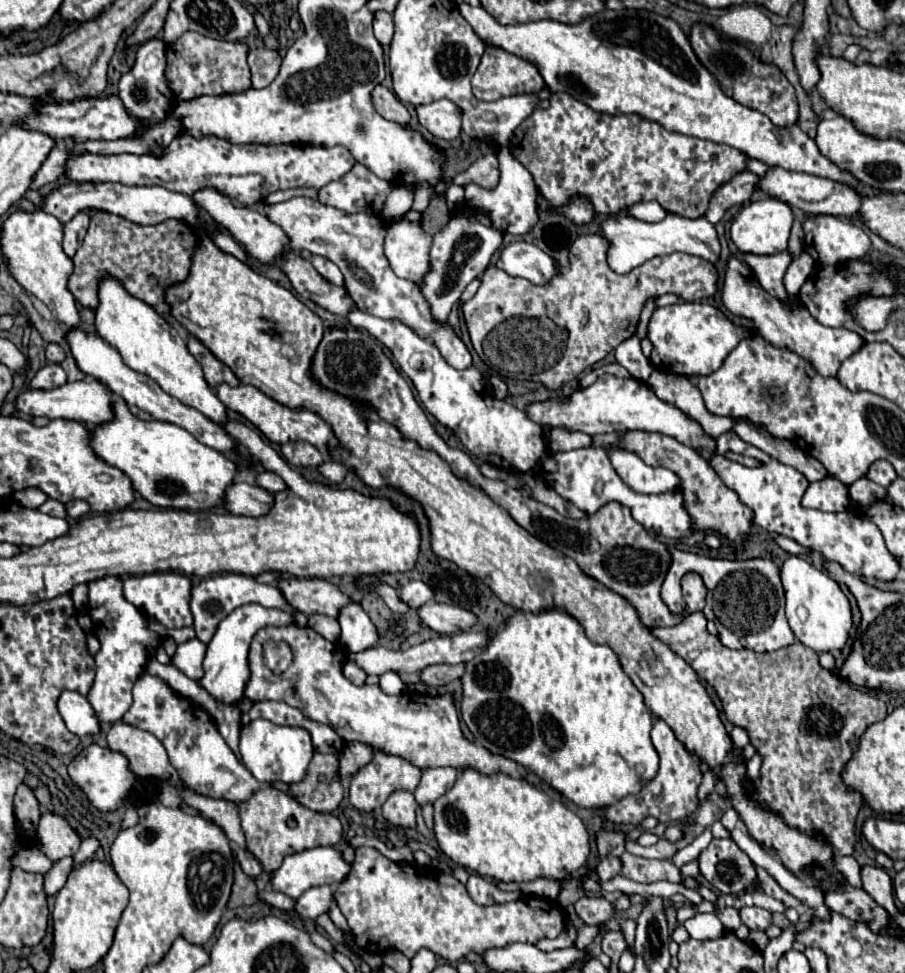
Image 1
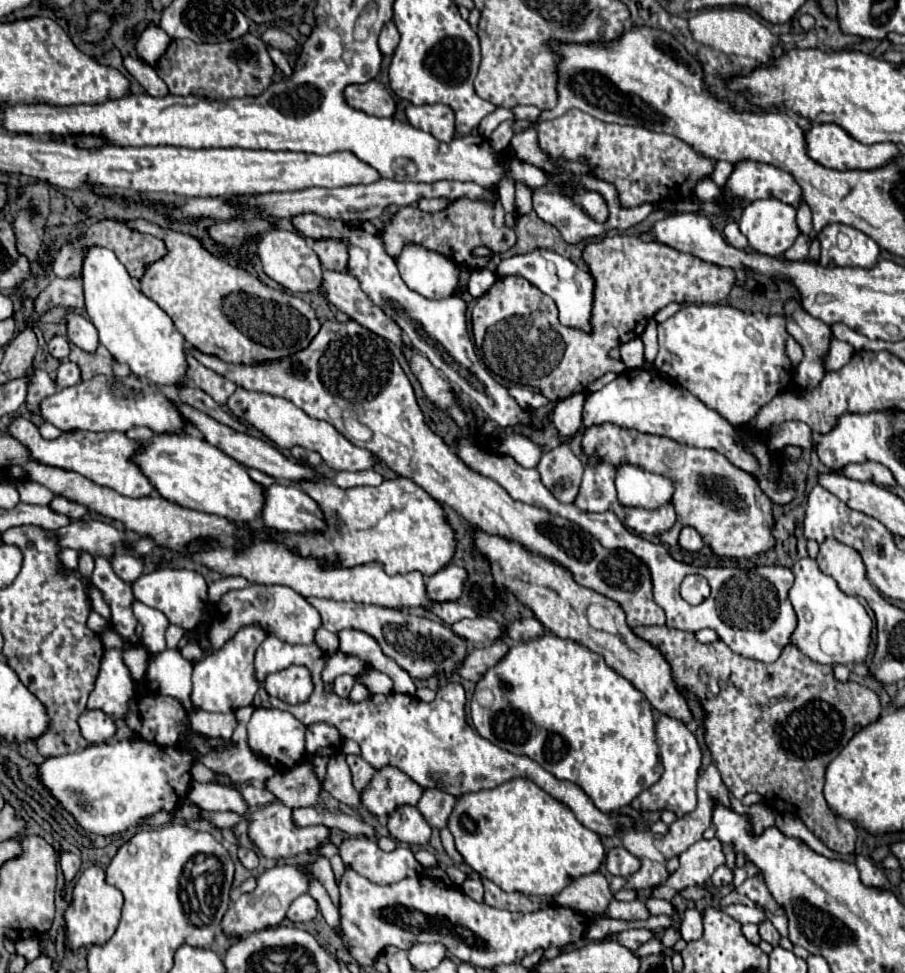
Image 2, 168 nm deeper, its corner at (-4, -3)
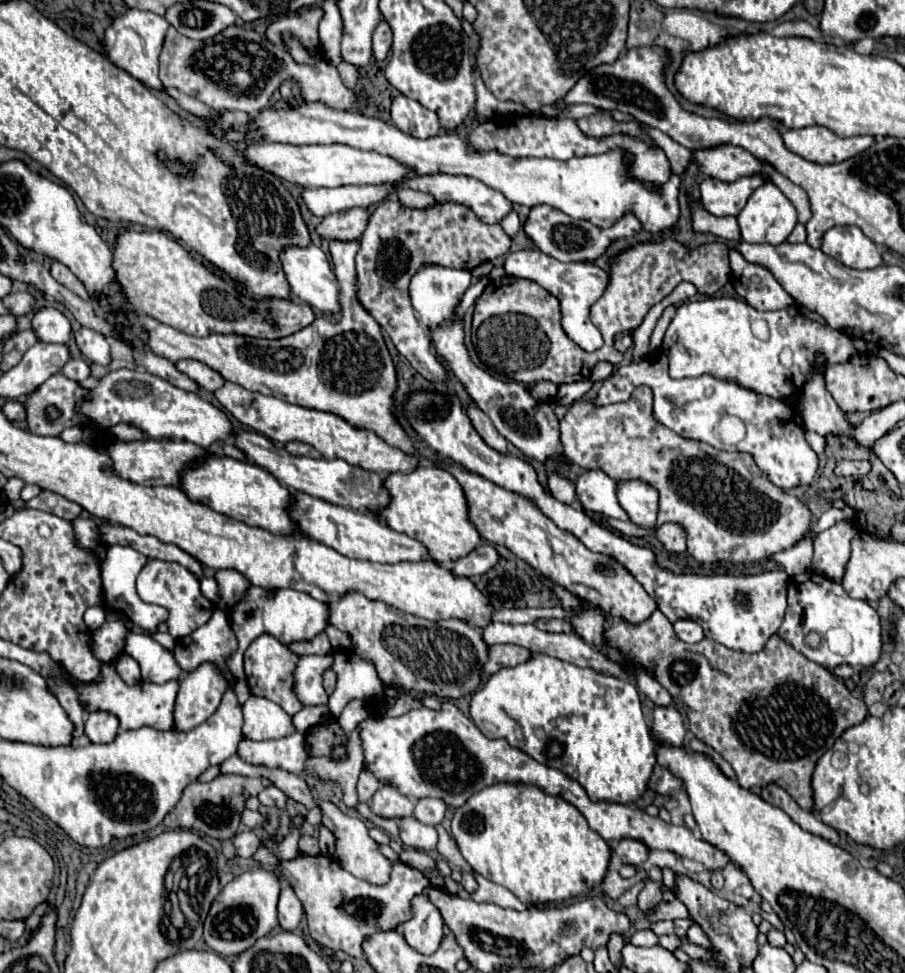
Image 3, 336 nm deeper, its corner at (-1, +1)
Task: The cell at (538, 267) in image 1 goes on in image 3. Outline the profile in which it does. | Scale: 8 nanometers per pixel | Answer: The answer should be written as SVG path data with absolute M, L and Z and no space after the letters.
M520 250L514 254L508 254L506 262L504 262L506 274L516 276L516 278L526 278L526 280L534 280L536 284L540 284L544 290L548 290L550 294L554 294L560 300L560 308L562 308L562 326L566 330L566 334L586 352L594 352L602 347L602 335L597 327L590 322L588 318L588 310L590 306L604 294L604 290L608 288L608 272L598 268L592 262L558 262L556 258L550 258L546 254L542 254L540 250Z

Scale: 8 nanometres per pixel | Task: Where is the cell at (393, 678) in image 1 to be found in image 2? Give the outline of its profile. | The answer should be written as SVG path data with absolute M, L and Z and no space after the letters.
M369 670L365 674L357 676L359 682L363 682L371 694L389 694L393 692L393 680L387 674L381 674L379 670Z

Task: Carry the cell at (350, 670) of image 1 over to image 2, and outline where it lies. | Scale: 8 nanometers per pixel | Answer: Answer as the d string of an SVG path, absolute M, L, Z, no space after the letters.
M351 674L337 676L335 682L333 682L333 690L335 690L337 694L341 694L341 696L349 696L349 692L351 692L351 688L353 688L355 682L357 682L357 678L351 676Z

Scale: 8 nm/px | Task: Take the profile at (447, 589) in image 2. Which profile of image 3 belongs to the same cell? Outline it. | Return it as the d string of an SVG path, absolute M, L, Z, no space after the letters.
M482 542L476 550L472 550L468 556L458 558L454 562L454 574L458 574L460 578L470 578L476 574L484 574L488 572L494 564L498 562L498 552L492 544Z

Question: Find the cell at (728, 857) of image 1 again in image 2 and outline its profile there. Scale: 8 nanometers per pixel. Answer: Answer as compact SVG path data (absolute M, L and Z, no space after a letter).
M727 864L719 866L719 868L713 872L711 882L713 882L715 886L729 886L729 884L733 882L733 870L731 870Z

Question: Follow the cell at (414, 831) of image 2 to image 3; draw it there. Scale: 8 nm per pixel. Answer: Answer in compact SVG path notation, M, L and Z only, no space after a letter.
M408 816L408 818L400 820L400 830L402 830L400 840L402 840L404 846L410 846L410 848L416 848L416 850L422 850L422 852L436 850L438 834L436 834L434 826L420 824L416 818Z

